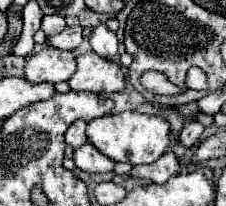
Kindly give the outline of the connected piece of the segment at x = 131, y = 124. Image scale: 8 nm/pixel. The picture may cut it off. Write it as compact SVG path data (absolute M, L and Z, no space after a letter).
M139 111L111 113L105 117L97 117L97 119L89 121L89 125L87 125L89 141L103 155L111 157L113 161L129 161L133 165L157 161L169 149L169 143L171 143L169 133L171 133L171 125L161 115L145 115Z

